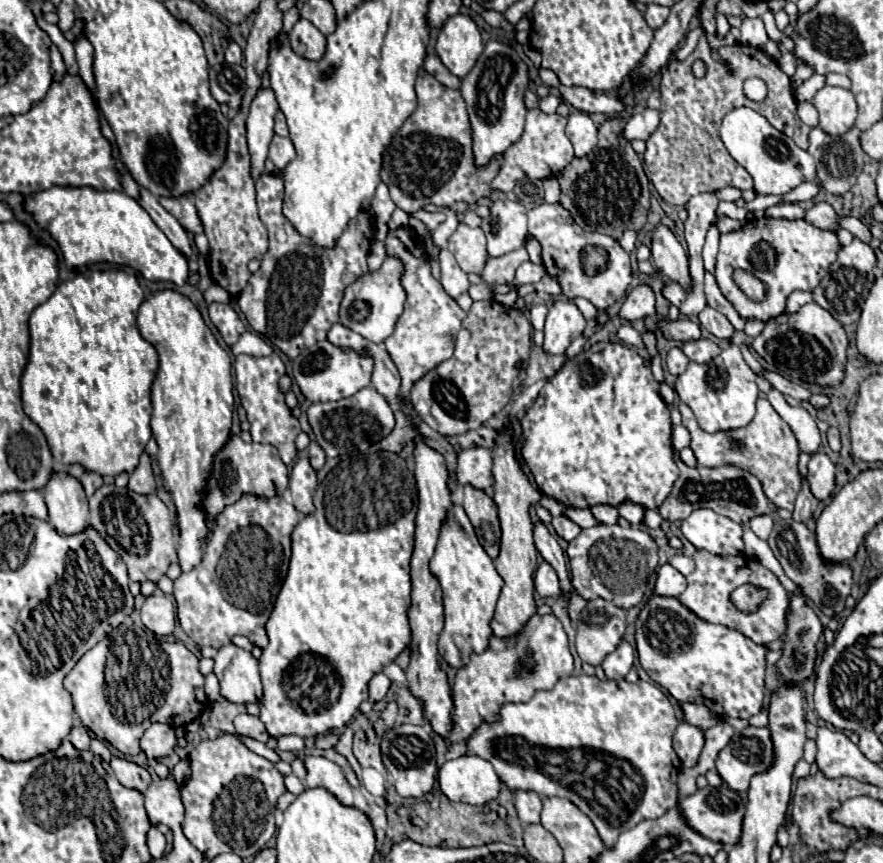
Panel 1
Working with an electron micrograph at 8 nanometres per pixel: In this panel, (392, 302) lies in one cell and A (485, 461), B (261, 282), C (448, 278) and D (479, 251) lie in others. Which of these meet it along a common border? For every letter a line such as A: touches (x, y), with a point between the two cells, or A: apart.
A: apart
B: touches (343, 294)
C: apart
D: apart

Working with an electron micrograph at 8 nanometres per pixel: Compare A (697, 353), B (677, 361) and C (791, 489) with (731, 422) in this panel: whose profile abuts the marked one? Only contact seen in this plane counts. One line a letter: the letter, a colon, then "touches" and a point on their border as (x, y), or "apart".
A: touches (708, 361)
B: touches (685, 370)
C: touches (719, 430)

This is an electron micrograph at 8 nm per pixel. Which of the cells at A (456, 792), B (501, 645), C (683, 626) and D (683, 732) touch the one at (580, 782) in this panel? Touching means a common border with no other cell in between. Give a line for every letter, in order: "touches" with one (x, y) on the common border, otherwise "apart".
A: touches (490, 764)
B: touches (517, 703)
C: touches (657, 685)
D: touches (673, 748)

